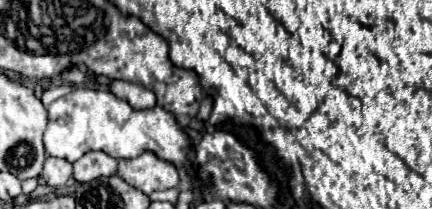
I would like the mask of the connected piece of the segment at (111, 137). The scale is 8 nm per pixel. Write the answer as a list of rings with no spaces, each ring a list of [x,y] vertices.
[[[80,87],[56,99],[48,107],[44,147],[48,155],[70,163],[78,161],[88,151],[104,151],[114,159],[130,159],[138,157],[146,149],[180,169],[188,169],[190,161],[190,139],[168,111],[162,107],[136,111],[126,101],[112,95],[106,87]]]

